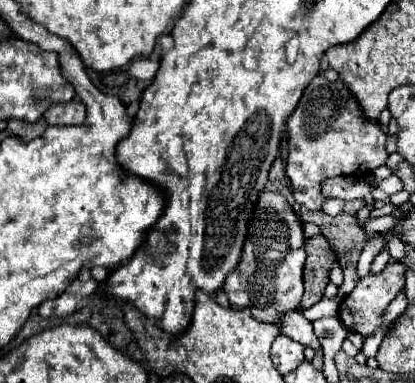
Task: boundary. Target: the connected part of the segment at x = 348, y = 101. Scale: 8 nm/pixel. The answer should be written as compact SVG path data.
M317 75L303 97L299 99L295 111L287 119L289 131L289 157L287 175L293 187L293 197L299 205L309 211L321 211L327 197L321 185L331 177L369 177L377 167L387 161L387 135L381 131L379 121L363 115L363 109L349 87L339 79L335 83Z

